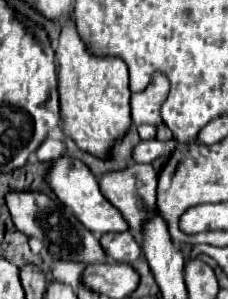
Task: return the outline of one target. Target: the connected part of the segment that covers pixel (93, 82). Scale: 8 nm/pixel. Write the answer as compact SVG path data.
M74 16L68 18L66 26L62 28L56 58L60 62L58 92L64 134L70 136L80 150L106 158L112 144L120 136L124 136L132 124L128 66L122 58L90 54L86 42L80 38L76 30Z

